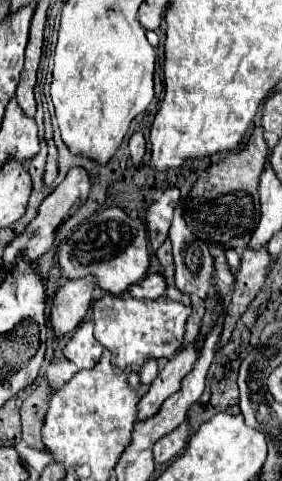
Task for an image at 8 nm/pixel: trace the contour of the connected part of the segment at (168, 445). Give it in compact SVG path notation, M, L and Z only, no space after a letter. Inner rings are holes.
M184 421L178 429L174 429L170 435L162 437L156 441L154 445L154 461L156 463L168 463L172 461L176 455L180 455L180 451L186 447L186 439L190 433L190 423Z

